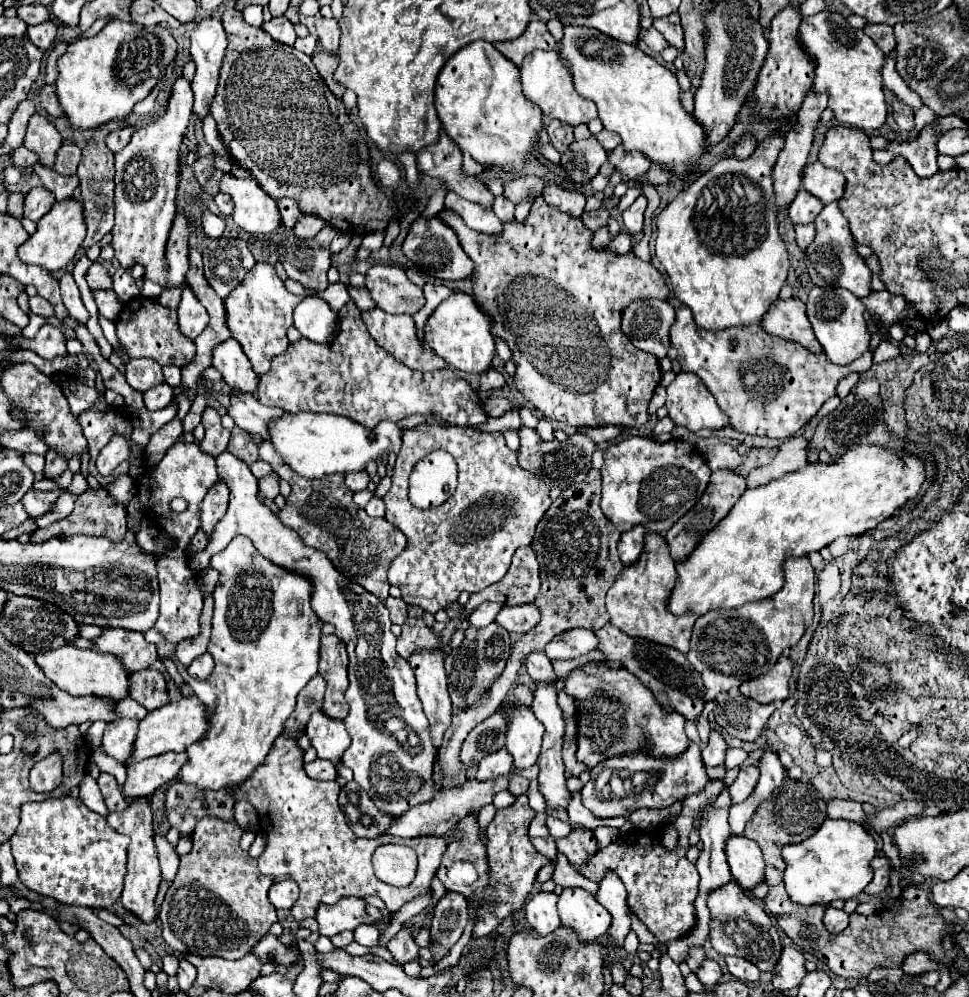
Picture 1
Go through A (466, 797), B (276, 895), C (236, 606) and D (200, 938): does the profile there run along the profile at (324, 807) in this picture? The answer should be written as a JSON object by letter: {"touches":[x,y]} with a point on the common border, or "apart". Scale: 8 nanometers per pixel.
{"A":{"touches":[418,836]},"B":{"touches":[298,892]},"C":{"touches":[261,762]},"D":{"touches":[261,872]}}

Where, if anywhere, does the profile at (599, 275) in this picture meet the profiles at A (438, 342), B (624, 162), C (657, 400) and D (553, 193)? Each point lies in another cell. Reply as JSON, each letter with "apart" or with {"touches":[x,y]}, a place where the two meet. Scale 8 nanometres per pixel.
{"A":{"touches":[484,313]},"B":"apart","C":{"touches":[650,399]},"D":{"touches":[557,208]}}

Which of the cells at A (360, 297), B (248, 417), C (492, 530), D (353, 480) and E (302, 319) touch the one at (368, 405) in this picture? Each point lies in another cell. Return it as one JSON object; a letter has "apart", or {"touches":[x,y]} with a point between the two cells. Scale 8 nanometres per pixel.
{"A":{"touches":[355,304]},"B":{"touches":[268,405]},"C":{"touches":[462,426]},"D":"apart","E":{"touches":[325,342]}}

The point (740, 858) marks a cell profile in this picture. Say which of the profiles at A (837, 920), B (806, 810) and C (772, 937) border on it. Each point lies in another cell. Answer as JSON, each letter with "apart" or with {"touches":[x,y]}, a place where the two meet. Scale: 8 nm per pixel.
{"A":"apart","B":{"touches":[757,845]},"C":{"touches":[740,887]}}

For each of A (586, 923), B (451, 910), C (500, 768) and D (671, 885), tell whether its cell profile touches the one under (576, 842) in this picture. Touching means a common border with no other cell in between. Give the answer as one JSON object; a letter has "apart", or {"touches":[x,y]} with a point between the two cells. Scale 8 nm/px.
{"A":"apart","B":"apart","C":"apart","D":{"touches":[588,859]}}

